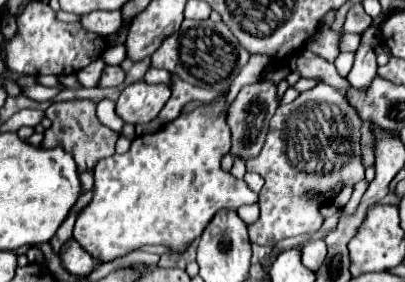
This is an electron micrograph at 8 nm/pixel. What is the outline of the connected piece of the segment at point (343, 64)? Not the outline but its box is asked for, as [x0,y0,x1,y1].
[334,53,354,77]

